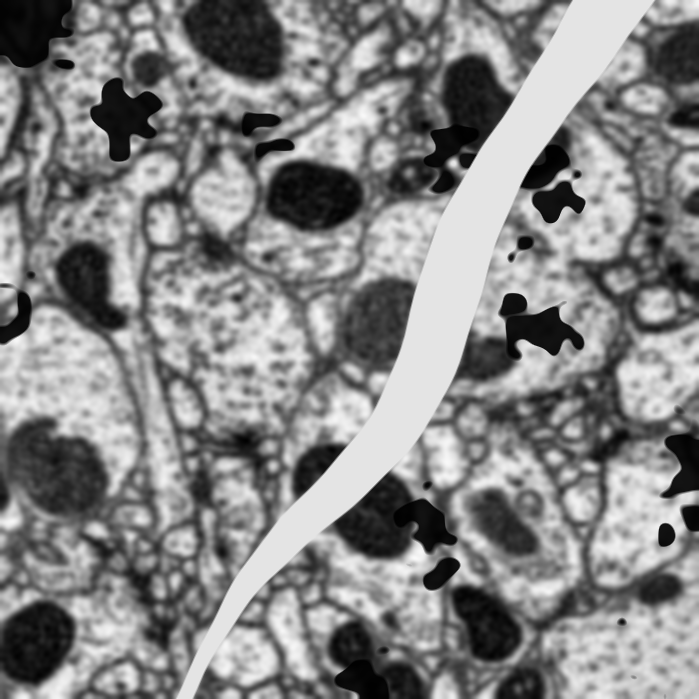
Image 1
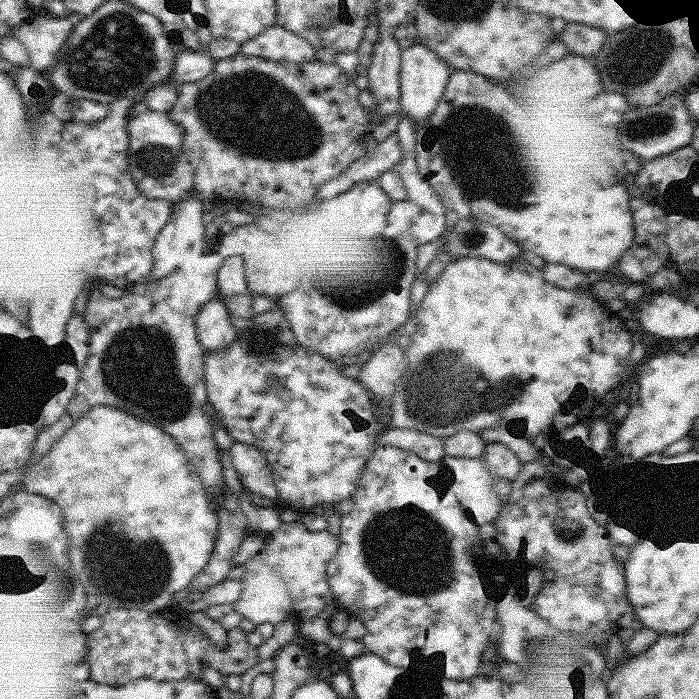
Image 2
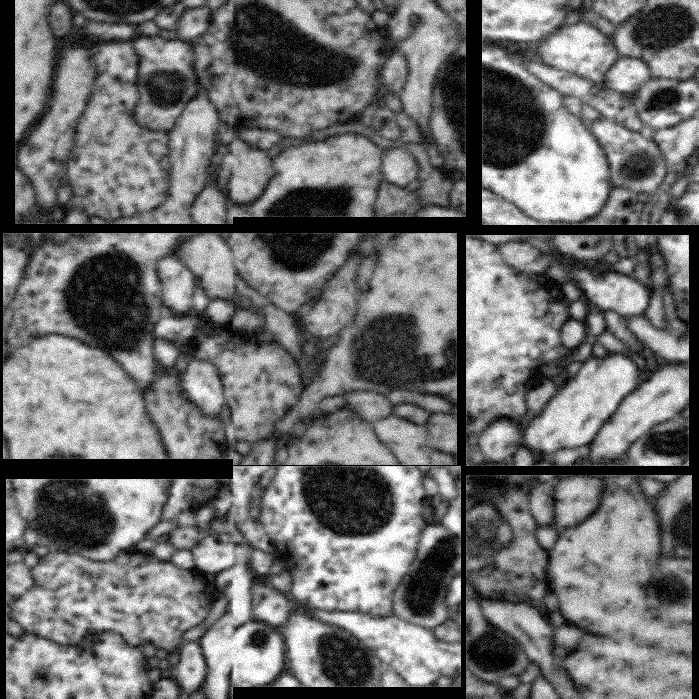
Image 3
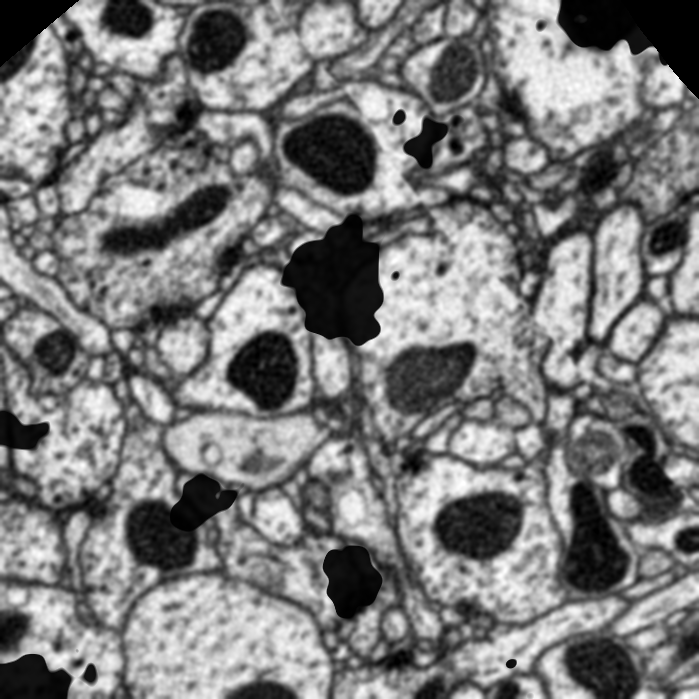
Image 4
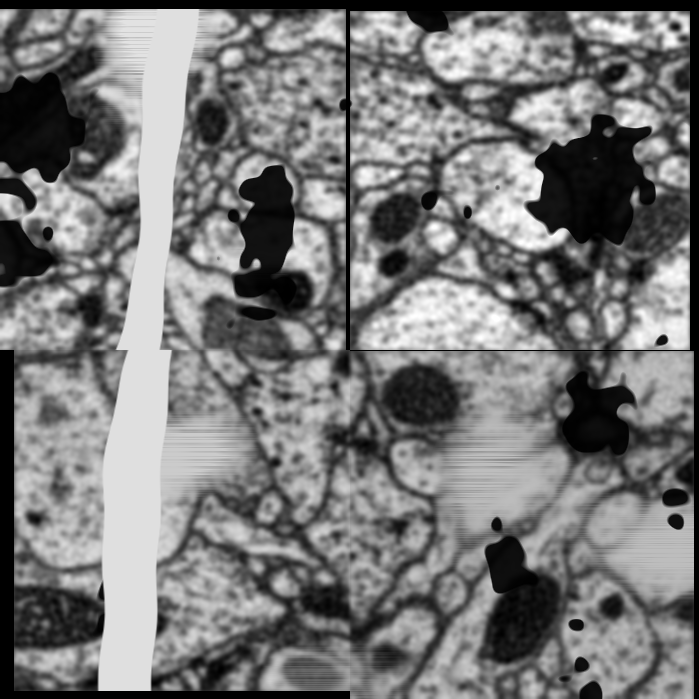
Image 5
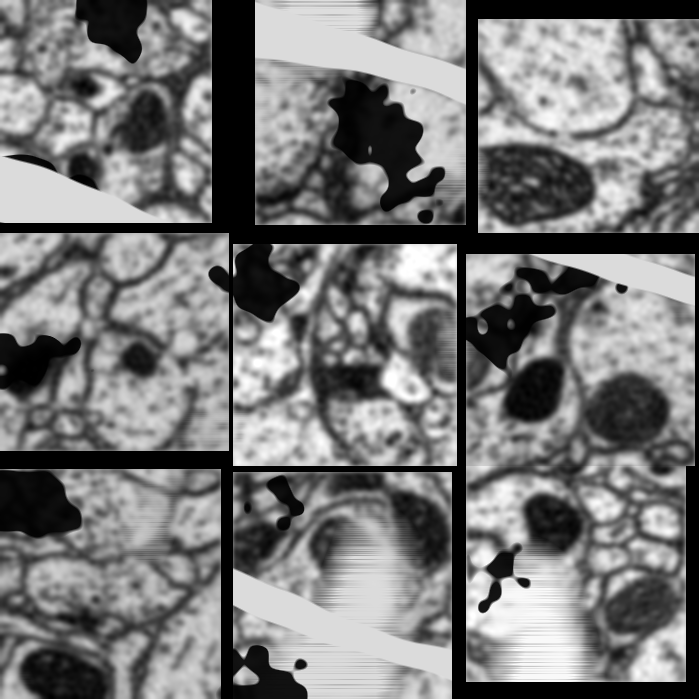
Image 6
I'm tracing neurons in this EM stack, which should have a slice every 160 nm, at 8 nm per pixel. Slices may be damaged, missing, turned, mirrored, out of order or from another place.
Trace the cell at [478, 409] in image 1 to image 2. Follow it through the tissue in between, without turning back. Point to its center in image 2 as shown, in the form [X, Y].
[503, 462]

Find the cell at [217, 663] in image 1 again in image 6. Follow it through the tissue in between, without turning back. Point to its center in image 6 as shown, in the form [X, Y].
[45, 683]

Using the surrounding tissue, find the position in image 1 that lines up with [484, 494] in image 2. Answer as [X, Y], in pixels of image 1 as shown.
[454, 462]

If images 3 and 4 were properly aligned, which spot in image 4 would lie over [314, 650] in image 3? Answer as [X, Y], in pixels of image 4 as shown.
[553, 667]

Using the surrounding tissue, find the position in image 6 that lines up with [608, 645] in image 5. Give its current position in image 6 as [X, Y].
[138, 386]

